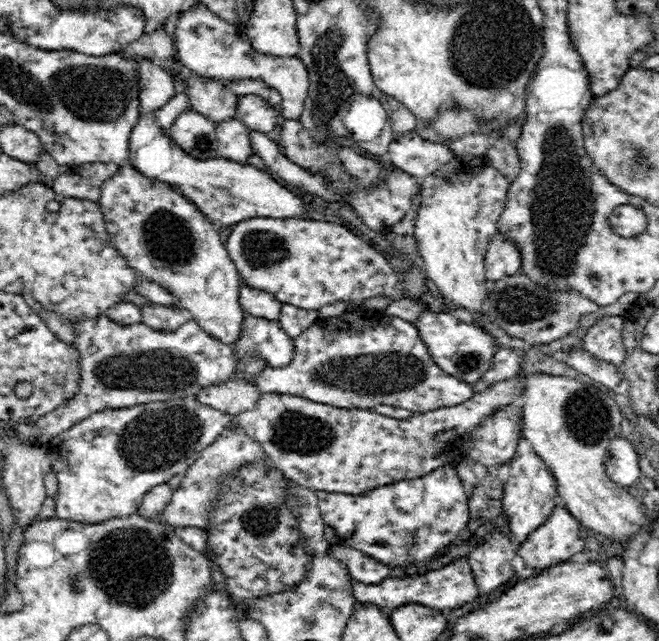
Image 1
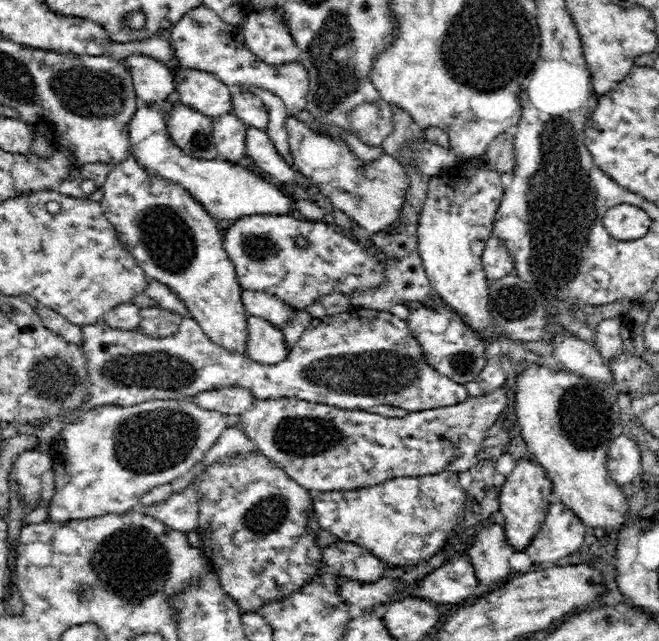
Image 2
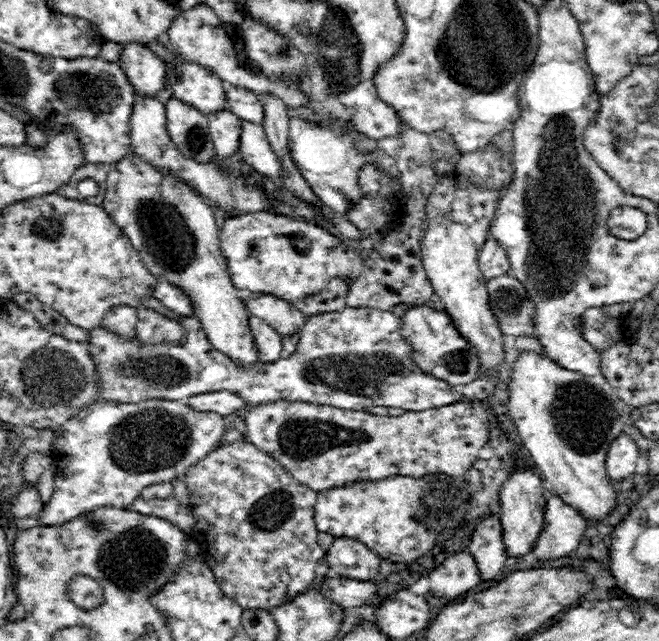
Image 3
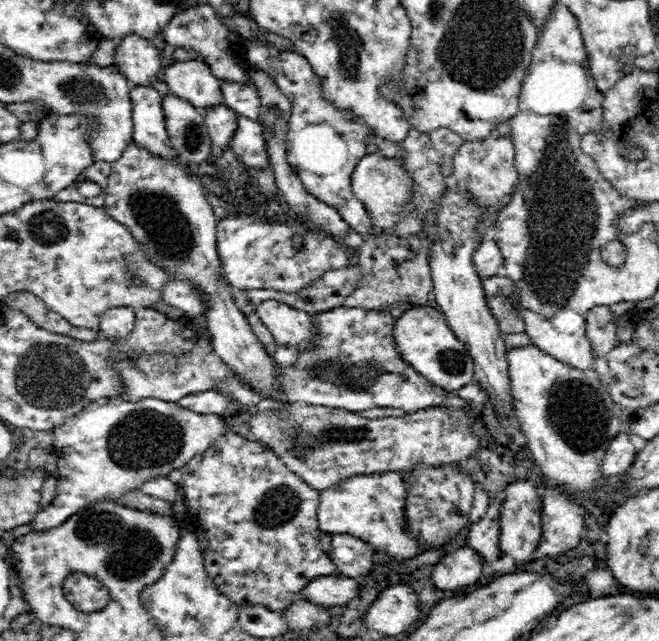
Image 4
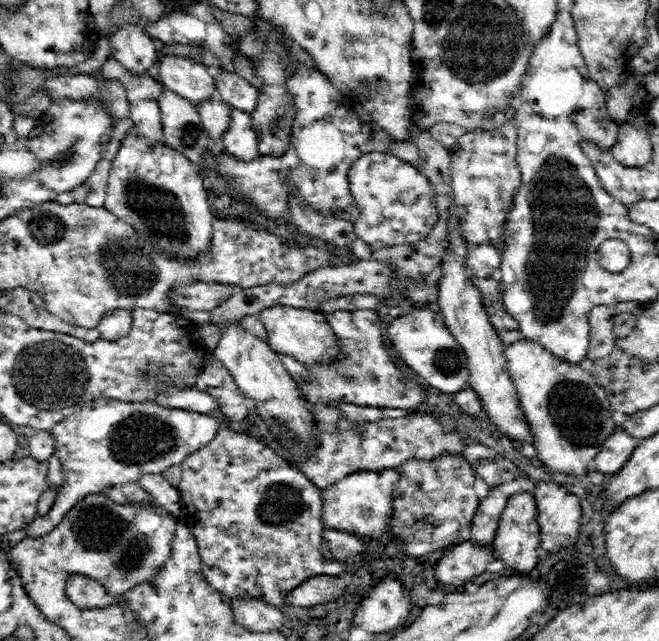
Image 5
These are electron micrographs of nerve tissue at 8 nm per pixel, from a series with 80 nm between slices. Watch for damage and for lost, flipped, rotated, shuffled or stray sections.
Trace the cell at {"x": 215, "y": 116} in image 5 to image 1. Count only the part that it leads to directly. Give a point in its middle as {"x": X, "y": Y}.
{"x": 234, "y": 142}

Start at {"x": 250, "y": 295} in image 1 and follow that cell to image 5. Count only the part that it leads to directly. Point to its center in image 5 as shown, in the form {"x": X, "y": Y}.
{"x": 304, "y": 333}

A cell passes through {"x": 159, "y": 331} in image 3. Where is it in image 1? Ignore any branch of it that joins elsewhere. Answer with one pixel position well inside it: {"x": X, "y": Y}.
{"x": 163, "y": 318}

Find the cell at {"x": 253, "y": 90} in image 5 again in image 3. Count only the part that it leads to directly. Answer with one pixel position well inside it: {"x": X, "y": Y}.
{"x": 247, "y": 105}

